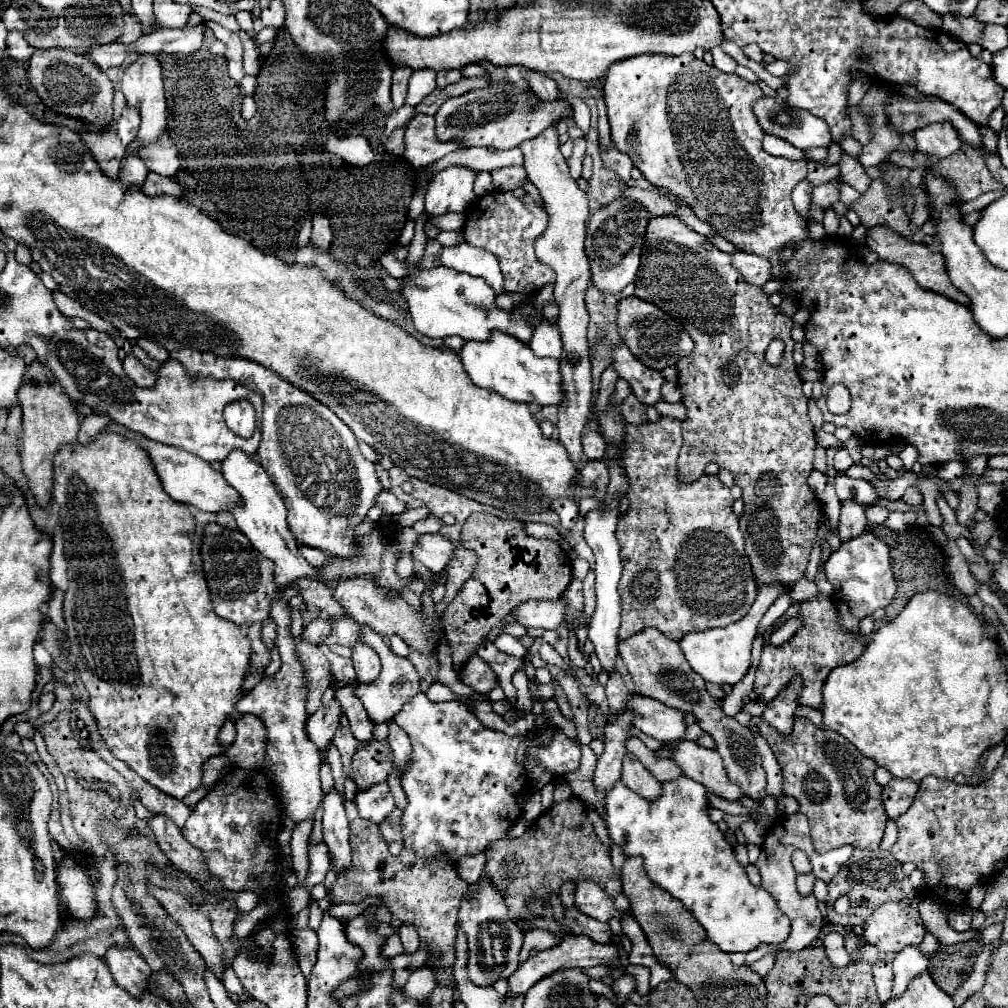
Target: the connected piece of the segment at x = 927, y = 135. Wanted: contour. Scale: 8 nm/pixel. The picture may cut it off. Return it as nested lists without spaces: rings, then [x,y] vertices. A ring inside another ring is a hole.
[[[949,122],[931,124],[931,126],[917,130],[915,140],[917,140],[919,152],[937,156],[937,158],[945,158],[945,156],[957,152],[963,144],[957,130]]]

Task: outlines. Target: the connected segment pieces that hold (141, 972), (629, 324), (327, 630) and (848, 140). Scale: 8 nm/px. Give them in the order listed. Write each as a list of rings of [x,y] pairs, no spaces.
[[[111,948],[105,958],[115,982],[125,988],[133,998],[141,998],[149,988],[151,970],[137,950]]]
[[[631,296],[631,298],[623,298],[619,302],[617,310],[619,310],[617,326],[619,326],[621,338],[623,338],[625,346],[633,352],[633,356],[641,364],[661,372],[661,370],[665,370],[669,366],[675,366],[681,358],[689,356],[693,352],[693,340],[689,338],[687,330],[681,328],[671,316],[667,316],[657,306]]]
[[[317,618],[317,620],[313,620],[309,626],[305,626],[305,630],[303,630],[303,640],[305,640],[305,642],[313,642],[313,644],[321,644],[321,642],[331,634],[331,630],[333,630],[333,626],[331,626],[329,620]]]
[[[845,137],[839,144],[844,152],[855,158],[859,157],[859,154],[861,153],[863,147],[852,137]]]

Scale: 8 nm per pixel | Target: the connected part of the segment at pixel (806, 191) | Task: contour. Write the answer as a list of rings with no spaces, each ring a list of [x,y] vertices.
[[[803,180],[803,182],[799,182],[797,186],[795,186],[795,190],[793,190],[793,206],[795,206],[795,210],[797,210],[797,214],[807,222],[807,218],[809,218],[809,198],[811,198],[811,184],[807,182],[807,180]]]

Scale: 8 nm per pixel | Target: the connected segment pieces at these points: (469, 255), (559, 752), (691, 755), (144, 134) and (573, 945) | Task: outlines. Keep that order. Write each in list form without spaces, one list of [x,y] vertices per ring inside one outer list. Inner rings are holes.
[[[463,242],[459,246],[445,248],[441,252],[439,262],[441,262],[441,266],[453,268],[453,270],[459,270],[459,272],[465,272],[465,274],[481,276],[489,282],[489,286],[497,294],[503,294],[503,274],[499,270],[497,258],[491,252],[487,252],[483,248],[469,246],[469,244]]]
[[[557,730],[551,746],[531,746],[527,750],[527,756],[537,758],[543,762],[555,776],[563,776],[567,772],[577,770],[579,758],[581,758],[581,748],[577,742],[569,740],[561,730]]]
[[[681,742],[671,758],[681,766],[685,776],[703,784],[707,792],[713,792],[715,796],[729,802],[741,800],[745,796],[743,790],[727,778],[721,756],[715,750],[701,748],[695,742]]]
[[[143,54],[137,62],[133,62],[125,74],[123,74],[123,94],[127,98],[129,106],[137,106],[141,110],[141,128],[139,128],[139,142],[151,144],[157,142],[157,138],[165,130],[165,94],[163,94],[163,78],[161,78],[161,66],[155,56]]]
[[[563,936],[563,942],[555,948],[549,950],[541,950],[535,956],[527,958],[525,962],[519,964],[519,968],[507,978],[507,992],[503,994],[503,998],[513,998],[519,994],[525,994],[533,984],[537,984],[541,978],[555,974],[557,970],[565,970],[565,968],[589,968],[589,966],[597,966],[597,964],[611,964],[615,968],[619,968],[619,958],[617,958],[617,948],[615,944],[609,942],[609,946],[597,946],[595,942],[589,942],[589,938],[585,936]]]

